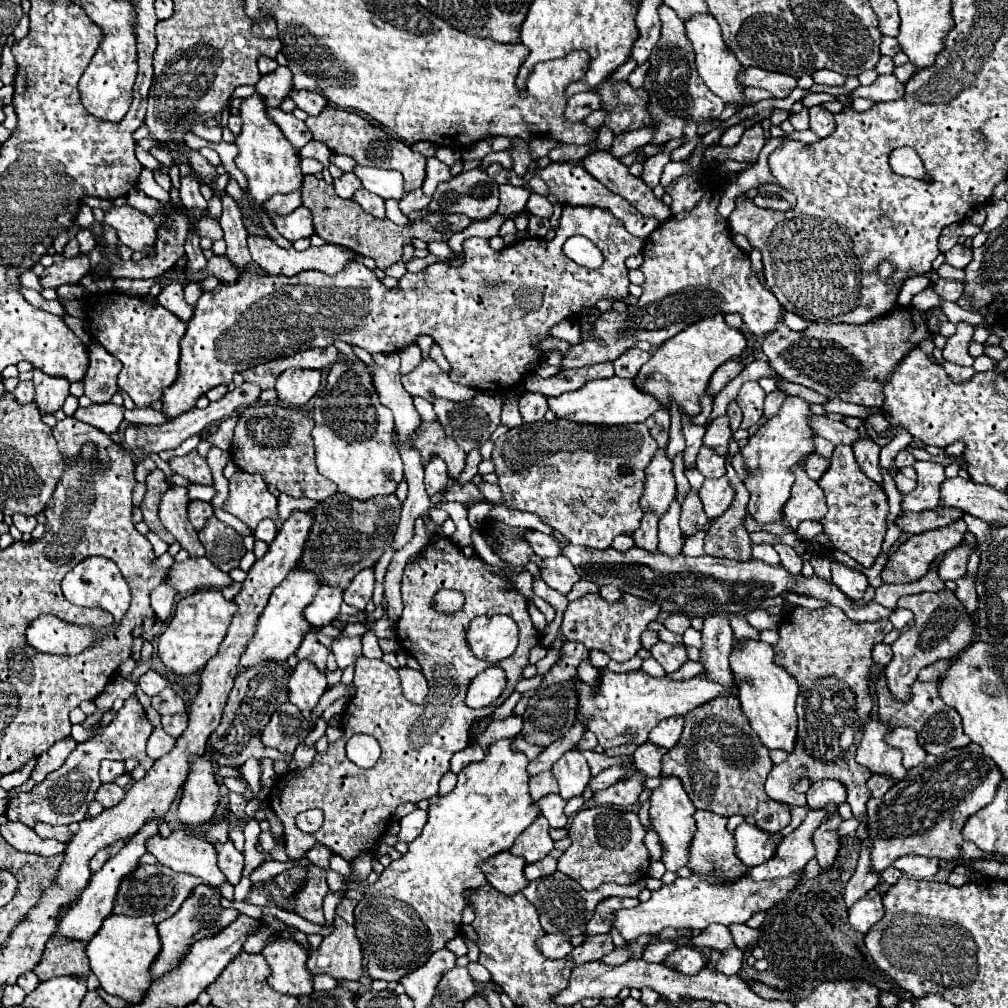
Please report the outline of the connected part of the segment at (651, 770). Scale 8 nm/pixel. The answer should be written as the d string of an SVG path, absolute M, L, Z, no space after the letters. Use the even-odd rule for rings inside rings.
M643 743L637 747L637 751L633 753L635 757L635 767L641 769L647 777L659 777L661 775L661 757L667 751L653 745L653 743Z

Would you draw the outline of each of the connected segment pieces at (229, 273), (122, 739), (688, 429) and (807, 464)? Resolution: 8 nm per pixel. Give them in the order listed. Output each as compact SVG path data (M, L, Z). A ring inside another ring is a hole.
M213 255L205 267L205 271L201 271L195 281L203 281L205 275L213 273L219 281L227 281L227 283L235 283L235 279L239 277L239 269L233 265L233 261L227 255Z
M131 697L125 701L125 705L115 713L113 721L105 725L97 735L81 745L77 745L71 755L65 759L65 763L49 773L41 783L37 783L31 791L19 793L17 799L9 801L7 805L7 817L9 821L21 821L29 827L33 827L37 821L49 823L49 825L69 825L79 823L87 817L87 805L93 801L93 795L99 787L99 761L101 759L139 759L139 765L147 771L151 769L153 759L145 753L145 743L151 735L153 727L145 717L145 709L139 703L137 697Z
M683 415L681 417L681 425L683 425L683 435L685 435L685 451L683 451L683 461L685 461L685 469L691 469L695 465L695 457L701 449L701 439L705 435L705 427L699 427L699 425L693 425L691 423L691 417Z
M813 453L813 455L807 455L799 465L805 469L805 473L811 479L819 481L819 475L823 475L823 471L827 469L827 459L825 457L819 457L817 453Z

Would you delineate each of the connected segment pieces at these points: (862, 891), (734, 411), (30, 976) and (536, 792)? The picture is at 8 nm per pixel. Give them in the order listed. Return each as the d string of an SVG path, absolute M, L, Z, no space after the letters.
M863 821L863 825L857 829L857 837L861 839L861 845L863 845L861 855L859 855L859 863L857 863L857 869L855 869L853 877L849 879L849 883L847 883L847 887L845 887L845 895L843 895L847 909L849 909L855 901L863 899L863 897L867 895L867 891L871 891L871 889L881 881L881 877L871 871L871 863L869 863L869 859L867 859L867 843L865 843L865 839L863 839L863 827L865 827L865 821Z
M735 401L727 407L727 415L729 415L729 427L735 433L739 429L739 423L741 423L741 411L739 411L739 407L737 407Z
M23 973L19 979L17 979L17 985L25 991L25 993L31 993L37 985L39 985L39 979L35 973Z
M545 771L545 773L539 773L535 775L531 781L529 781L529 793L535 801L539 801L541 797L549 795L549 793L557 793L557 783L551 775L551 771Z

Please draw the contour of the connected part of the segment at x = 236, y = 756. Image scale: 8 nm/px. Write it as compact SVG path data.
M263 661L257 667L249 667L247 671L243 669L237 679L235 679L235 687L227 699L225 711L223 711L223 719L219 723L219 727L211 733L209 741L207 741L207 751L205 757L213 759L217 765L225 765L225 767L241 767L247 759L261 759L261 757L269 757L273 761L277 759L287 759L291 761L291 757L281 755L279 751L267 751L267 747L263 747L261 743L261 733L267 727L271 715L275 713L275 709L279 705L283 705L287 701L287 685L285 685L285 673L291 673L291 669L285 669L283 663L275 663L275 661Z

